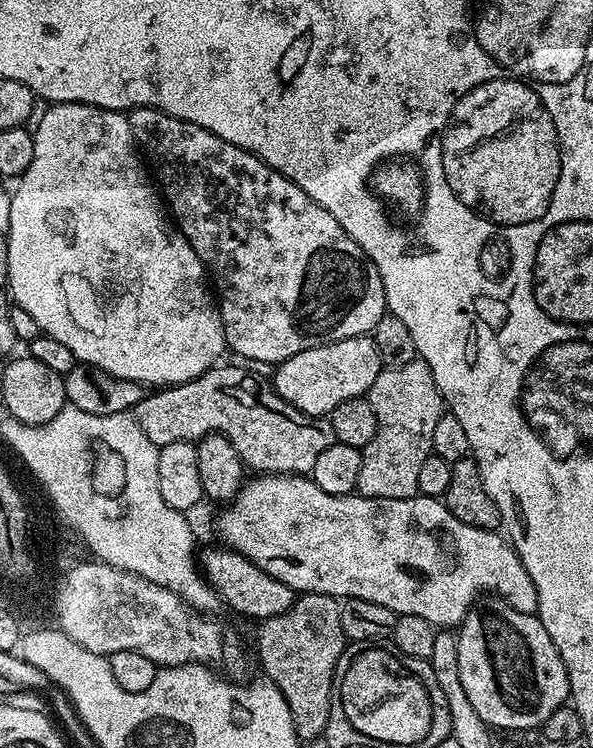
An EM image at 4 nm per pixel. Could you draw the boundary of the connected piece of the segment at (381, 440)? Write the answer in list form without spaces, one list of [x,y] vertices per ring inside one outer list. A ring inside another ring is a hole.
[[[422,359],[406,366],[381,367],[366,398],[378,418],[378,430],[362,449],[362,470],[358,470],[356,492],[370,498],[410,498],[417,495],[422,462],[433,455],[432,439],[438,418],[445,415],[444,397],[434,382],[430,366]]]

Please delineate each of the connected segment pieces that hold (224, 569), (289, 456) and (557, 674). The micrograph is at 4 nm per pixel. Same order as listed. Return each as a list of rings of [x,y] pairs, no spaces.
[[[219,547],[208,548],[205,552],[203,549],[198,556],[198,567],[208,585],[216,591],[217,597],[223,603],[225,600],[238,615],[249,616],[253,622],[269,620],[290,610],[298,593],[290,586],[286,586],[286,582],[278,582],[278,578],[266,574],[266,570],[254,566],[254,562],[250,562],[250,558],[233,552],[231,548]]]
[[[217,366],[209,372],[203,372],[185,384],[165,386],[159,390],[149,391],[138,402],[134,409],[138,426],[142,426],[142,434],[150,438],[157,446],[170,442],[198,441],[211,432],[221,432],[238,450],[249,469],[256,474],[275,474],[277,476],[302,476],[311,473],[318,454],[326,450],[326,446],[334,443],[336,435],[332,429],[331,419],[319,416],[307,416],[302,410],[290,406],[267,379],[259,380],[252,372],[244,368],[223,368]]]
[[[484,598],[469,607],[464,623],[458,629],[456,640],[458,675],[462,680],[466,698],[488,728],[509,728],[512,732],[519,728],[540,730],[543,729],[546,718],[554,714],[554,710],[569,703],[566,666],[554,642],[550,642],[550,634],[546,634],[546,626],[542,626],[539,616],[512,608],[499,598]]]

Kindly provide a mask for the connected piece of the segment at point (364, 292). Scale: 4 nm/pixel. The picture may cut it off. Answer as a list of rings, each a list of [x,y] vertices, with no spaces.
[[[133,108],[127,113],[127,118],[139,151],[142,153],[143,159],[150,165],[151,171],[158,181],[159,191],[170,209],[171,219],[190,242],[194,254],[198,254],[200,261],[210,269],[224,327],[224,343],[231,351],[233,348],[238,355],[245,356],[248,360],[257,360],[260,364],[275,366],[286,358],[294,358],[294,354],[302,354],[302,350],[338,342],[342,338],[366,336],[378,326],[378,322],[386,314],[386,305],[382,278],[378,274],[374,262],[365,254],[362,246],[358,246],[358,242],[354,242],[354,238],[350,238],[350,234],[346,234],[346,230],[342,230],[342,226],[338,226],[338,218],[334,218],[334,214],[330,214],[330,210],[318,206],[318,202],[314,202],[314,198],[310,198],[310,194],[306,194],[306,190],[302,190],[294,182],[290,182],[290,178],[286,178],[266,162],[262,162],[254,154],[218,138],[218,134],[214,134],[202,126],[194,126],[194,122],[179,120],[157,108]]]

